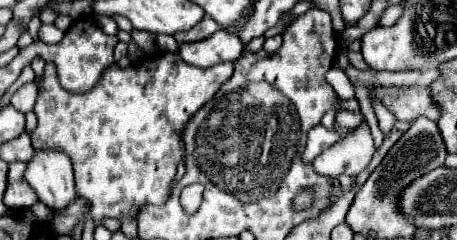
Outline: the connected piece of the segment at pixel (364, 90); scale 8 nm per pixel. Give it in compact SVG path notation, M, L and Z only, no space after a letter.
M348 66L344 72L348 74L348 78L356 90L360 111L372 128L375 148L381 146L384 134L379 129L378 120L370 102L370 90L376 86L398 86L398 84L428 86L430 82L434 82L438 78L438 70L426 70L422 74L418 74L418 72L368 72L368 70L358 70L354 66Z

